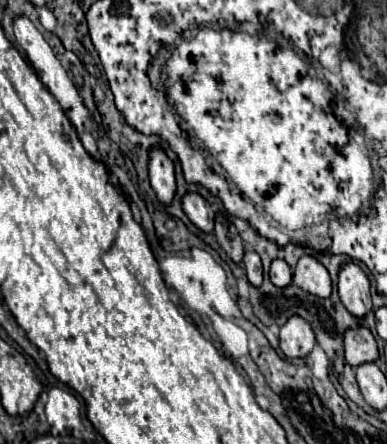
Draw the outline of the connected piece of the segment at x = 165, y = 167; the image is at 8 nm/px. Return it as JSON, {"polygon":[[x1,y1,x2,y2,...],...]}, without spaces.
{"polygon":[[161,149,151,151,149,159,149,177,151,177,151,187,157,193,157,199,163,205,169,205,175,197,175,173,173,173,173,163]]}

